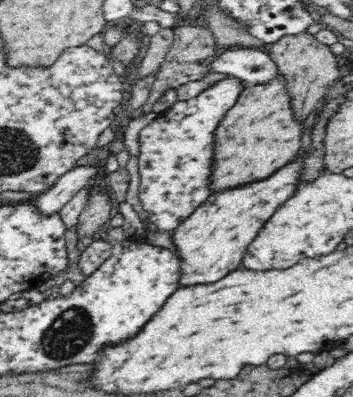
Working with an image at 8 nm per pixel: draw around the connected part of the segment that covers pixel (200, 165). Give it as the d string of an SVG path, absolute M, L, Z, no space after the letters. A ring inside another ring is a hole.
M233 77L219 80L194 99L177 101L169 110L159 114L149 125L139 133L139 174L141 182L138 187L138 197L147 211L148 220L161 231L172 232L182 220L192 214L208 197L213 195L208 190L209 175L211 175L212 137L219 122L237 103L244 82Z

